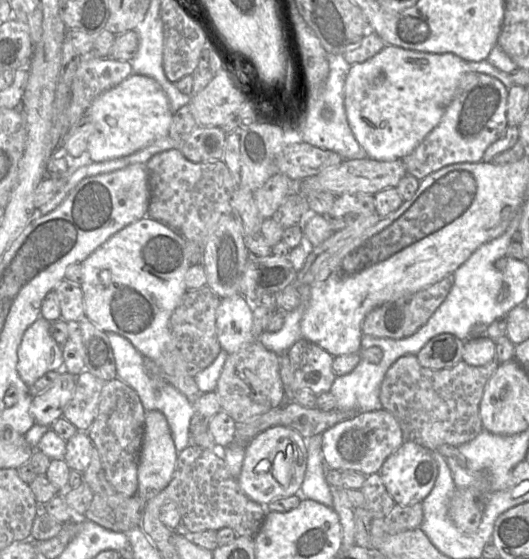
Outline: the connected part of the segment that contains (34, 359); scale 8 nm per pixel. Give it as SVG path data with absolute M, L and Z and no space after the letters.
M40 316L22 336L17 371L28 387L47 372L63 368L62 347L51 336L51 322Z

